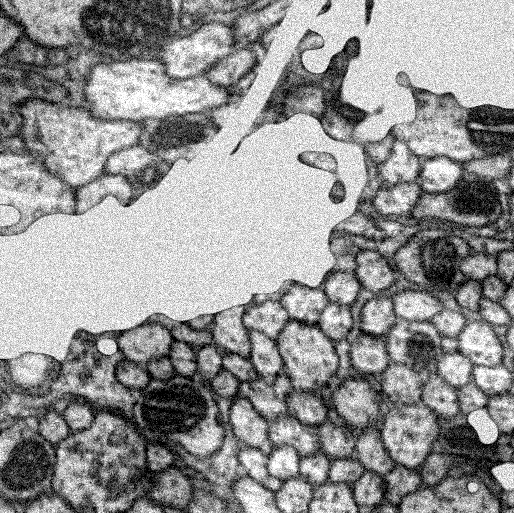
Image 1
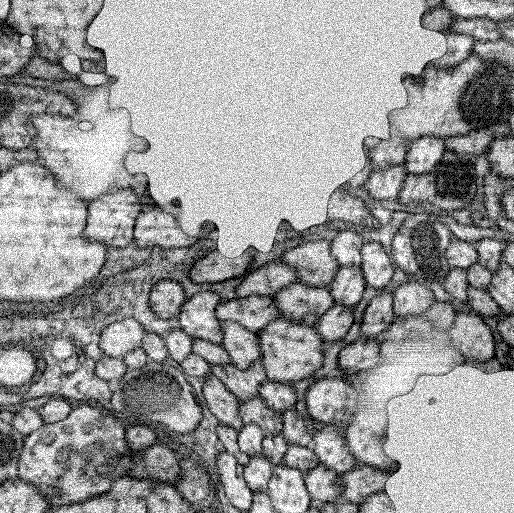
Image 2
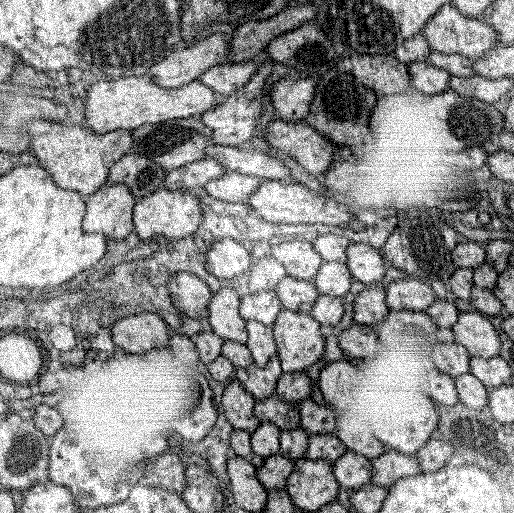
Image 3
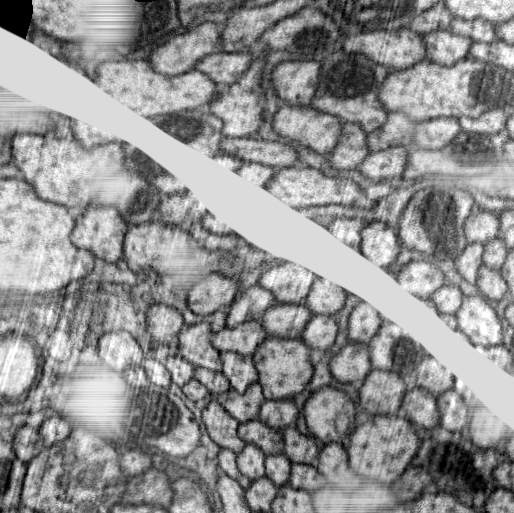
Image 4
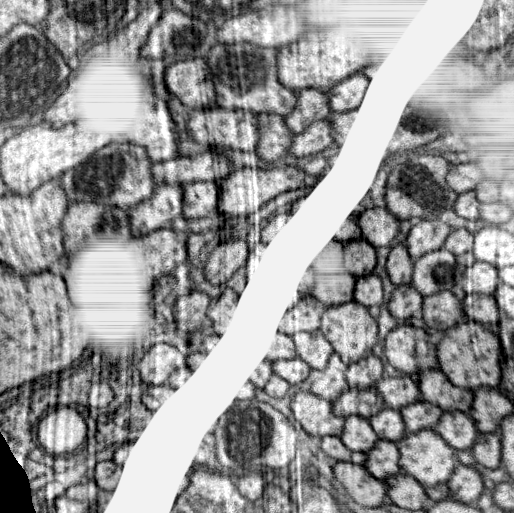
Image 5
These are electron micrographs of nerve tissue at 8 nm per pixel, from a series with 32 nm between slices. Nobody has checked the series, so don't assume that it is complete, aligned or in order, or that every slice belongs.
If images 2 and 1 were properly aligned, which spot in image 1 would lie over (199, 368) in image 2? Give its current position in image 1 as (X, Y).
(228, 386)

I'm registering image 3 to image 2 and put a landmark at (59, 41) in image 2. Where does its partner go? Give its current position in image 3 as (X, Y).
(49, 50)

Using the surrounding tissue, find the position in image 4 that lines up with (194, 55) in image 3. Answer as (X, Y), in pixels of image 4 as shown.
(194, 42)

